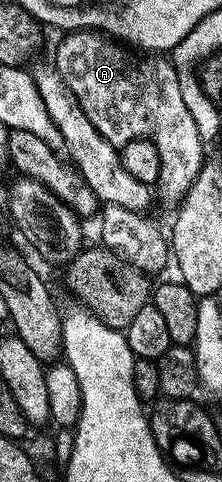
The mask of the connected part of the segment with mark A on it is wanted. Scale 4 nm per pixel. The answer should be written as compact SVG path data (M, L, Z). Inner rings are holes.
M69 31L61 38L54 65L91 124L117 149L134 139L151 140L161 157L157 195L166 204L179 205L205 164L206 144L187 111L176 66L162 56L134 53L101 31Z

